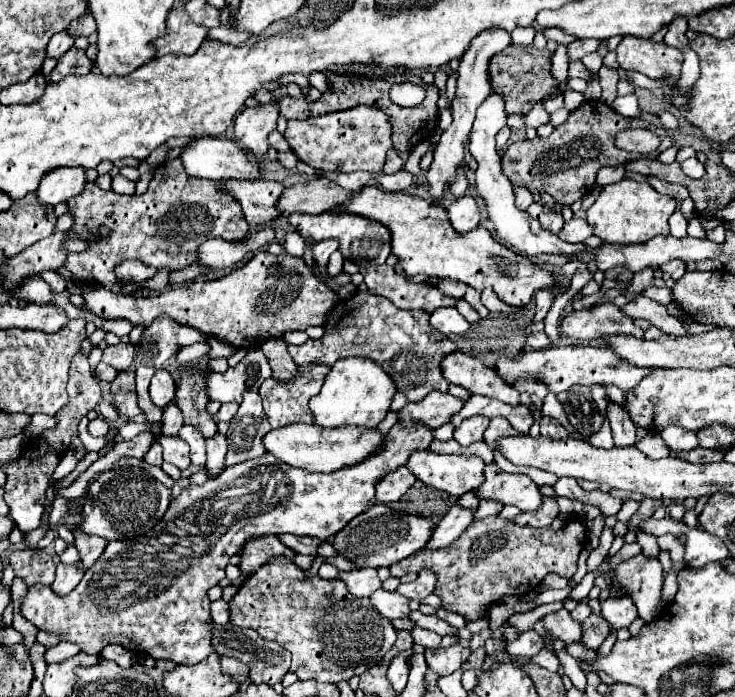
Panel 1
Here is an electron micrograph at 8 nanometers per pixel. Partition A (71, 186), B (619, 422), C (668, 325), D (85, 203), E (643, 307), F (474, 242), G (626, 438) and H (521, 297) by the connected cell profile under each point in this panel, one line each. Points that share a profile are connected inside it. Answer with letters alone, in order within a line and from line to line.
A
B G
C E
D
F H

